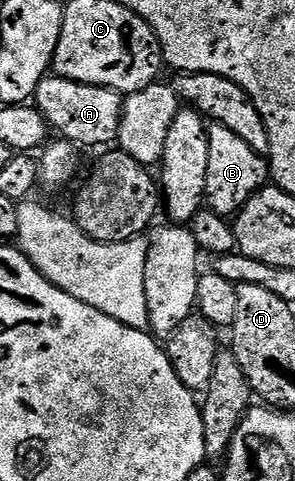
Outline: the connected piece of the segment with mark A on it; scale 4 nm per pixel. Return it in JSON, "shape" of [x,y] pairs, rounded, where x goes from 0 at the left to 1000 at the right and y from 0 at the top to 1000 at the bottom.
{"shape":[[[156,158],[125,185],[119,222],[163,260],[183,272],[193,268],[207,277],[203,285],[217,293],[247,297],[251,306],[356,308],[397,295],[397,277],[410,264],[417,204],[393,187],[366,187],[346,179],[285,179],[254,166]]]}

